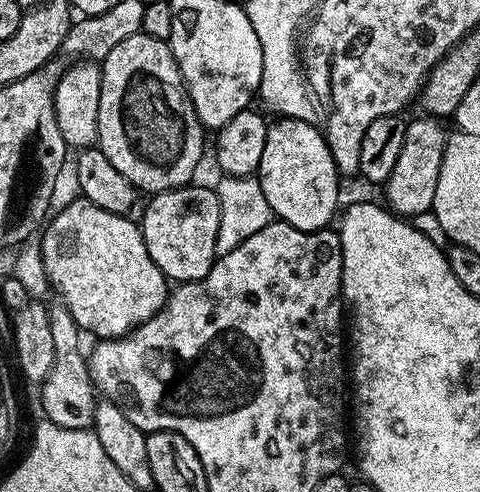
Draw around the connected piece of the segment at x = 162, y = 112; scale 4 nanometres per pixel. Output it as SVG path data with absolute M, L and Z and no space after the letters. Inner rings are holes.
M139 31L126 42L118 42L110 54L106 54L100 64L100 81L102 94L98 102L98 146L102 154L132 184L133 189L140 188L147 194L165 192L183 188L193 183L196 167L204 156L204 135L206 129L201 124L194 110L192 100L188 97L188 87L184 84L184 75L178 70L168 41L150 38Z

